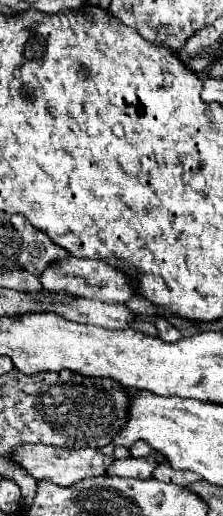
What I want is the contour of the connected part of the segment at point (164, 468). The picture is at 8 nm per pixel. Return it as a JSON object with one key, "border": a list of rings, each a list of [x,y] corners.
{"border":[[[162,461],[162,463],[154,469],[154,473],[152,473],[152,477],[154,477],[154,479],[158,479],[158,481],[166,481],[166,483],[170,483],[174,475],[176,475],[176,473],[174,473],[174,469],[172,469],[172,467],[170,467],[170,463],[166,463],[166,461]]]}

